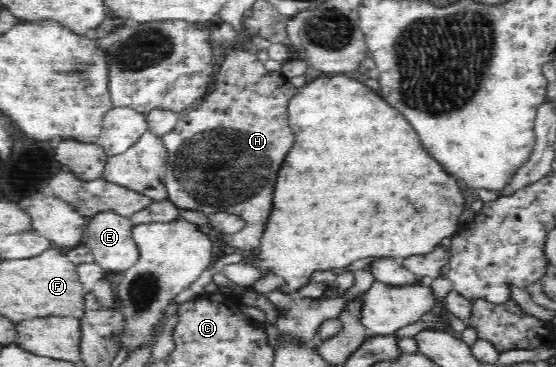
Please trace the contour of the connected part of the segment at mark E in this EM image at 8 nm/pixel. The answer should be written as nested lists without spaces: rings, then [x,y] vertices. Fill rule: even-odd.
[[[98,211],[86,218],[80,244],[93,254],[93,262],[106,272],[123,271],[138,258],[130,217],[116,211]]]

